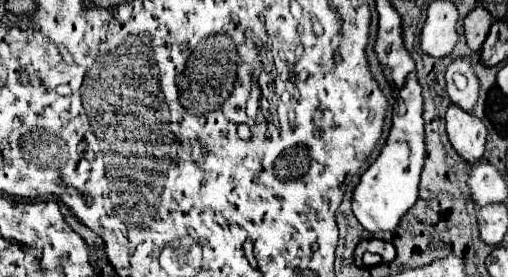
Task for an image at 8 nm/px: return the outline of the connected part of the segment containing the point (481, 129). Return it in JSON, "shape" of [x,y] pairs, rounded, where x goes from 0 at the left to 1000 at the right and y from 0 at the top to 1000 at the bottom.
{"shape":[[[888,372],[880,394],[880,480],[896,545],[923,588],[939,588],[955,545],[959,466],[943,422]]]}

